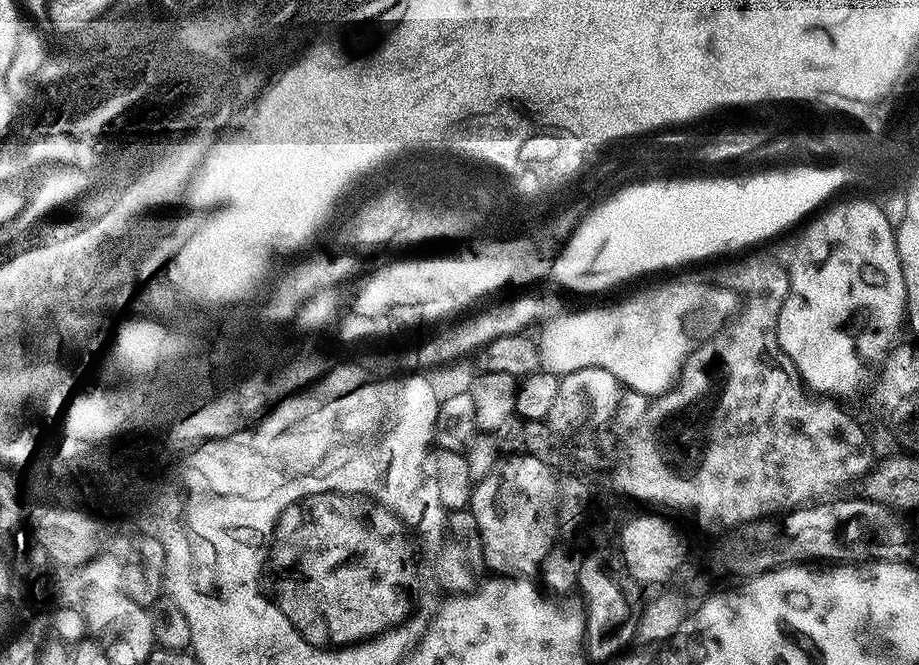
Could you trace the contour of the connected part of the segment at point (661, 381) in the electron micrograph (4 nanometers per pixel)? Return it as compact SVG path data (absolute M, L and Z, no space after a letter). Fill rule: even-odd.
M672 280L669 284L648 288L609 308L584 308L581 312L568 310L564 316L554 317L540 328L538 347L543 367L560 376L583 368L610 370L610 374L617 376L625 389L632 389L649 398L662 398L676 387L689 354L720 331L741 307L741 297L731 287L723 287L707 284L704 280Z

